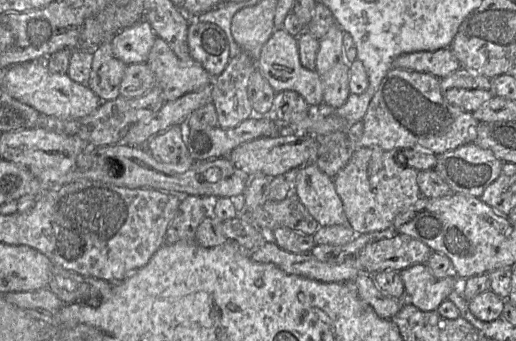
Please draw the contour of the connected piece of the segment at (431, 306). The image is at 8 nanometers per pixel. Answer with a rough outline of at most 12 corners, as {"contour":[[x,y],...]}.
{"contour":[[427,264],[400,271],[404,302],[437,310],[459,289],[456,275],[436,277]]}

